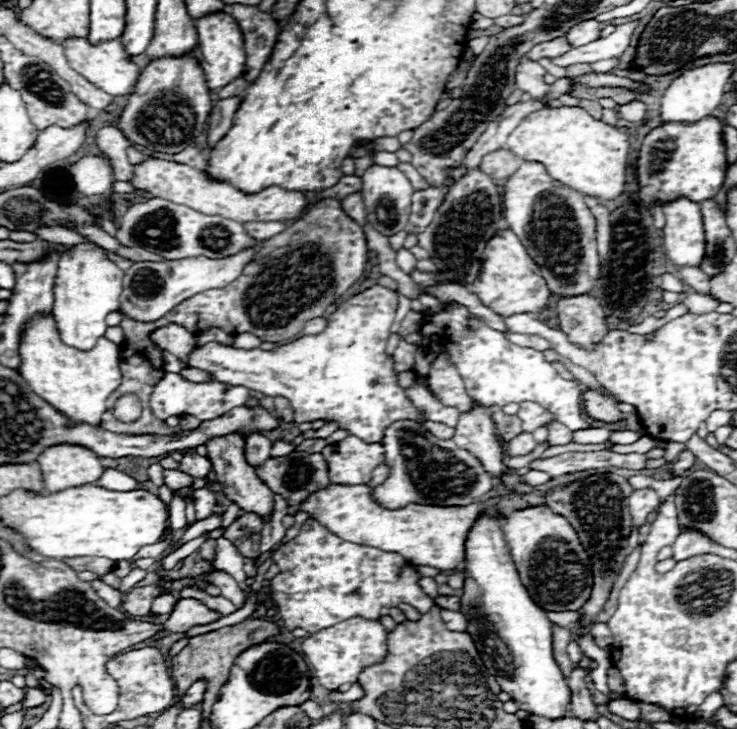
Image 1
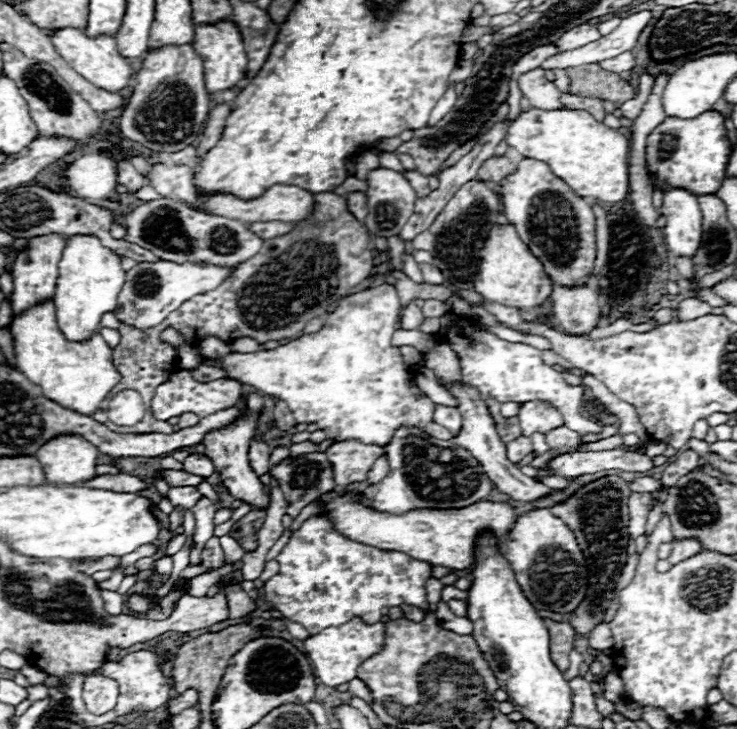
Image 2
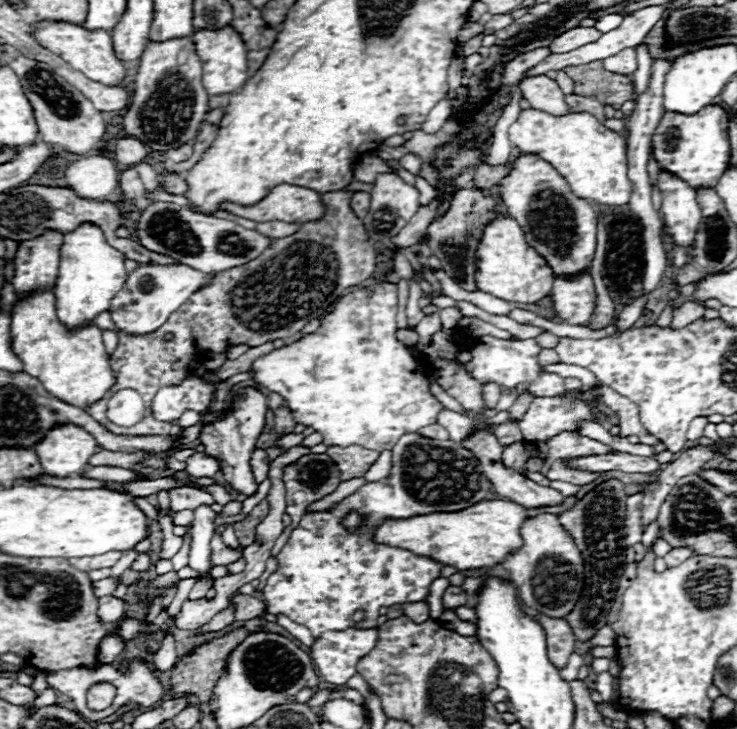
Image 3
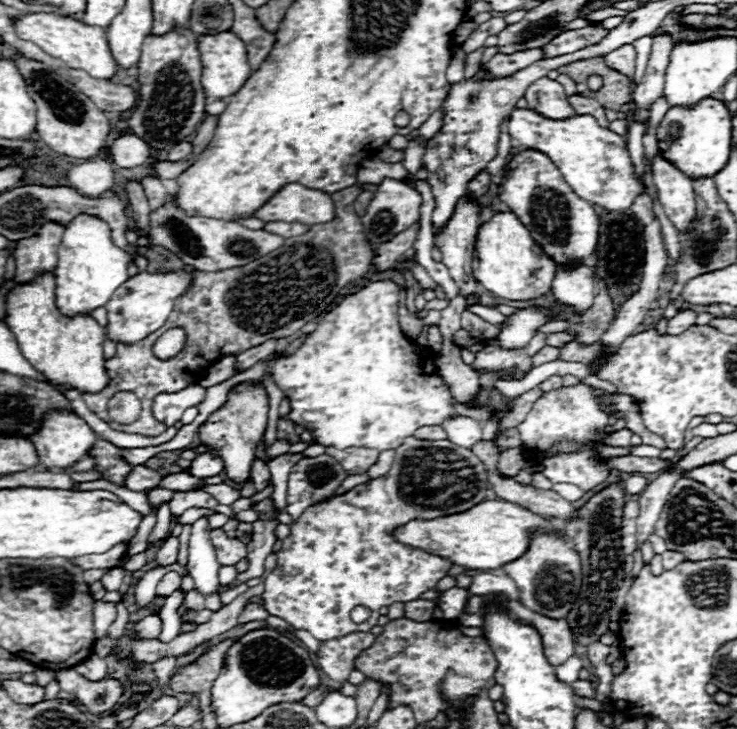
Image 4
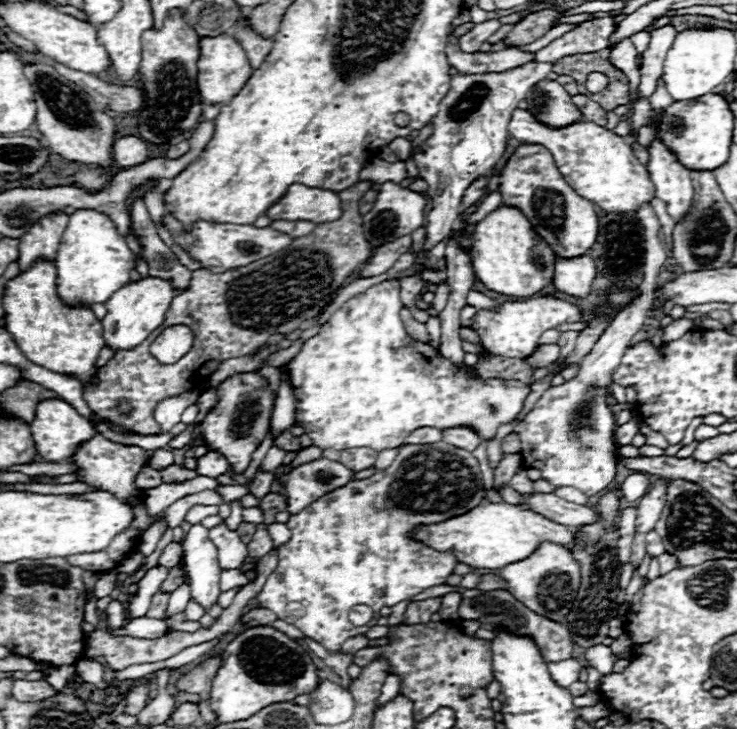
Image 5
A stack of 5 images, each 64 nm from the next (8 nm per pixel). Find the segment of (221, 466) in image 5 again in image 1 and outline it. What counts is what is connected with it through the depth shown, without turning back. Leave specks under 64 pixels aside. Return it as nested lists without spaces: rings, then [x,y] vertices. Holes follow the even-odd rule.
[[[186,454],[180,462],[180,472],[186,472],[194,478],[206,478],[212,470],[212,464],[206,456],[198,456],[198,454]]]

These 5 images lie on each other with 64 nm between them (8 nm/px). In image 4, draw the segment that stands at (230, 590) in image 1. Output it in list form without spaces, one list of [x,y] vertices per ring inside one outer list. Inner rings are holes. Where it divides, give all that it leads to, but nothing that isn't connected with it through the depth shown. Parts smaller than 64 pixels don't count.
[[[246,604],[246,608],[242,610],[242,616],[238,616],[238,620],[240,620],[240,624],[246,624],[246,622],[254,622],[254,620],[262,620],[262,622],[266,622],[266,618],[268,618],[270,614],[260,606],[260,604]]]

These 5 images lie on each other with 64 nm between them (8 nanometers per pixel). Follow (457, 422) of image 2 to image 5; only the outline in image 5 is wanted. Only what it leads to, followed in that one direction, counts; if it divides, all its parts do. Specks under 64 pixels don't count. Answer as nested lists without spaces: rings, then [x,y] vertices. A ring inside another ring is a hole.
[[[459,426],[444,432],[444,442],[452,444],[456,448],[464,448],[466,452],[472,452],[478,448],[480,436],[467,426]]]

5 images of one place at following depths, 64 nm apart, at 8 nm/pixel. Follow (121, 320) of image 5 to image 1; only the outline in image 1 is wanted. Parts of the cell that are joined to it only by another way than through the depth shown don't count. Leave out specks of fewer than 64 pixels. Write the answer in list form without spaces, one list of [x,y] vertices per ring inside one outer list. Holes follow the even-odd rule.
[[[262,242],[250,252],[242,252],[242,256],[232,256],[230,260],[206,260],[204,256],[198,256],[194,260],[162,260],[162,262],[136,262],[128,272],[124,274],[124,290],[120,296],[120,314],[126,314],[132,320],[138,322],[154,322],[160,320],[164,314],[168,314],[172,308],[176,308],[180,302],[192,298],[194,294],[212,290],[212,288],[224,288],[232,280],[236,280],[242,274],[242,268],[254,258]]]

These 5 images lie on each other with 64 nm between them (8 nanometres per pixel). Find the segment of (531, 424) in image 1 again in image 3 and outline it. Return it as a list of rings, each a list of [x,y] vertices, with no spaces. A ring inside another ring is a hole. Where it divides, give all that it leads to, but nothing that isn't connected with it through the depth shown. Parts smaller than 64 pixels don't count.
[[[582,390],[566,392],[566,396],[552,398],[536,398],[524,418],[518,422],[518,428],[526,442],[548,438],[560,432],[578,432],[578,424],[582,420],[594,420],[592,404],[588,400],[572,400],[568,394],[580,394]]]

